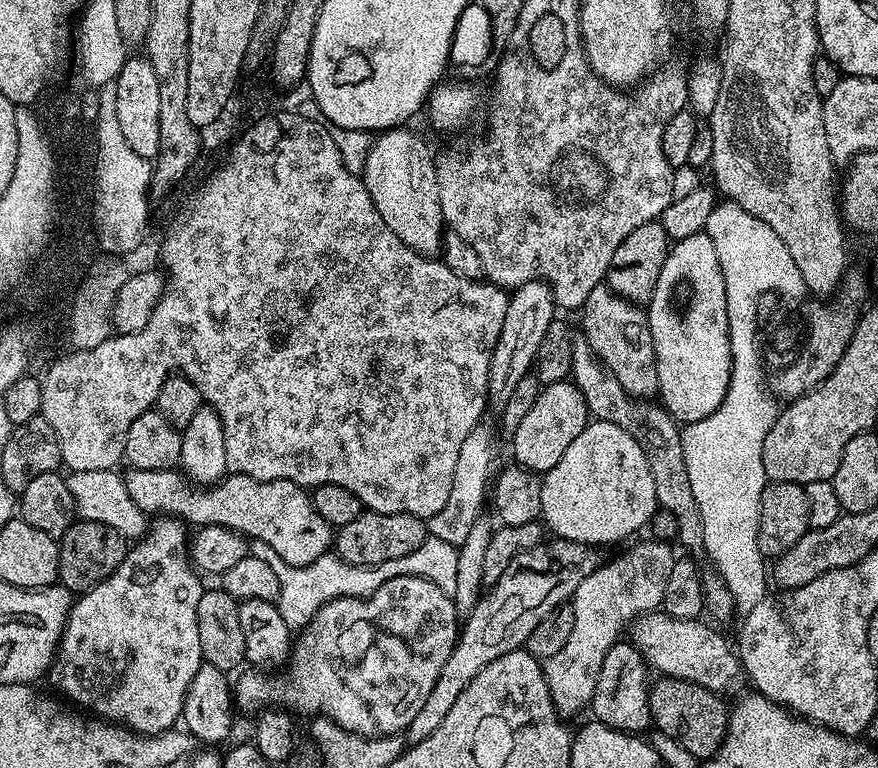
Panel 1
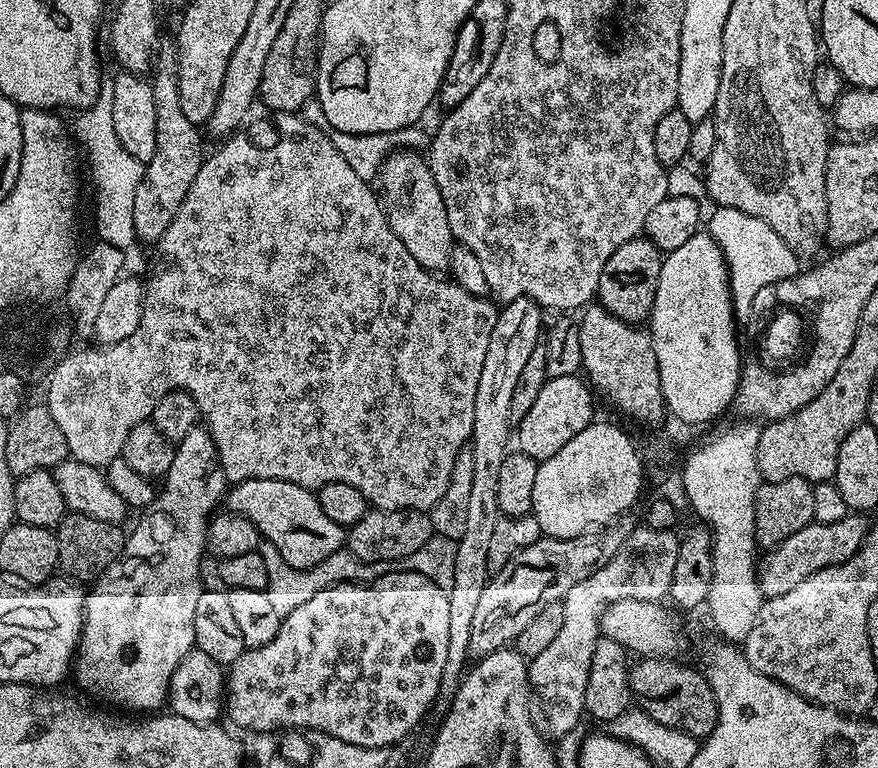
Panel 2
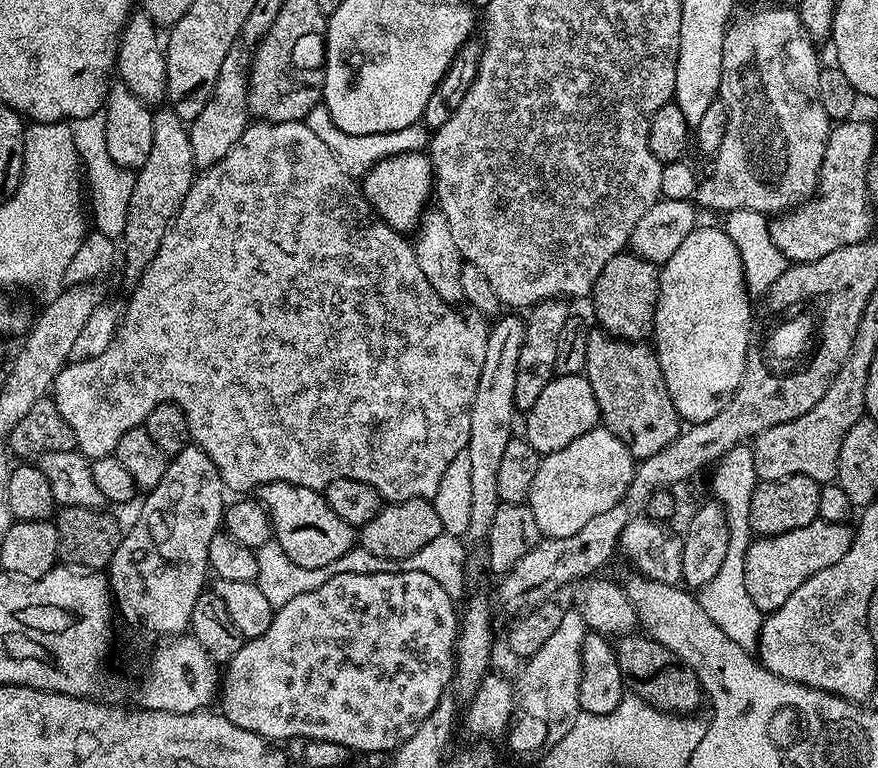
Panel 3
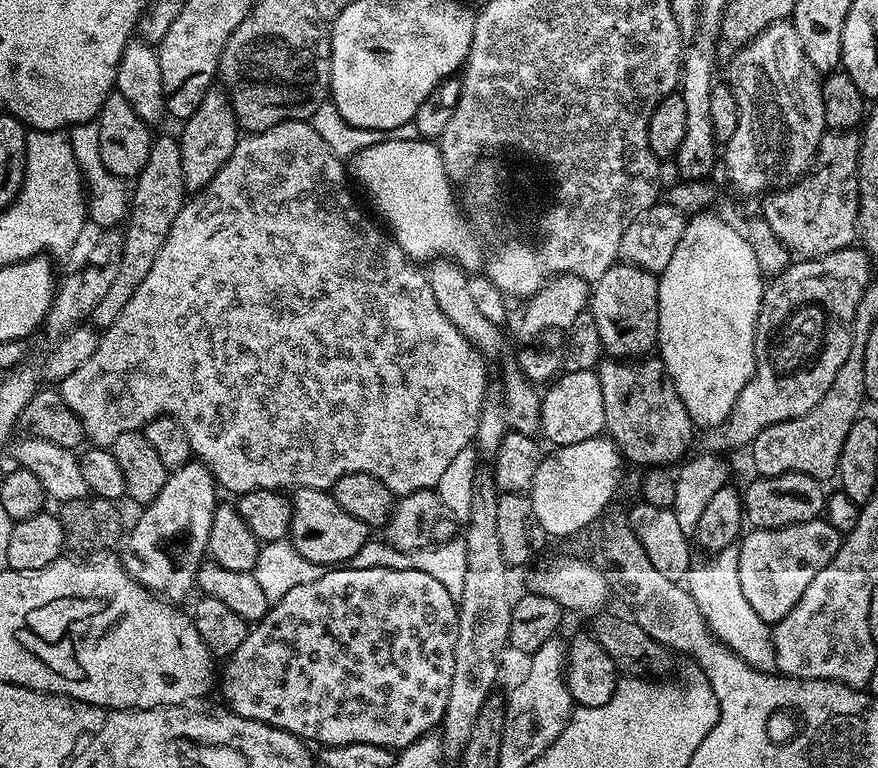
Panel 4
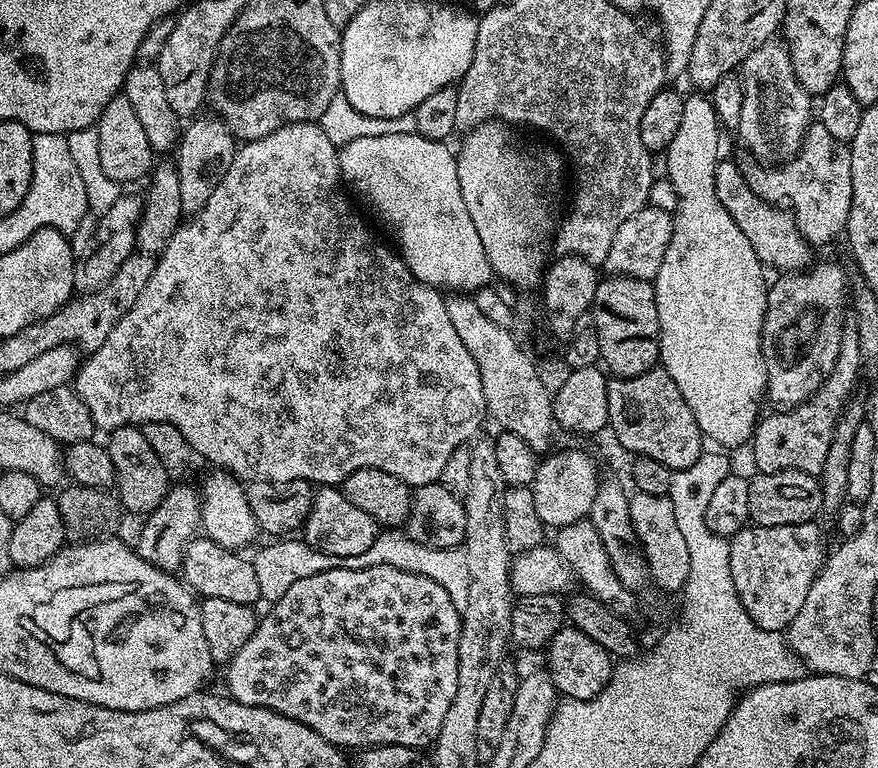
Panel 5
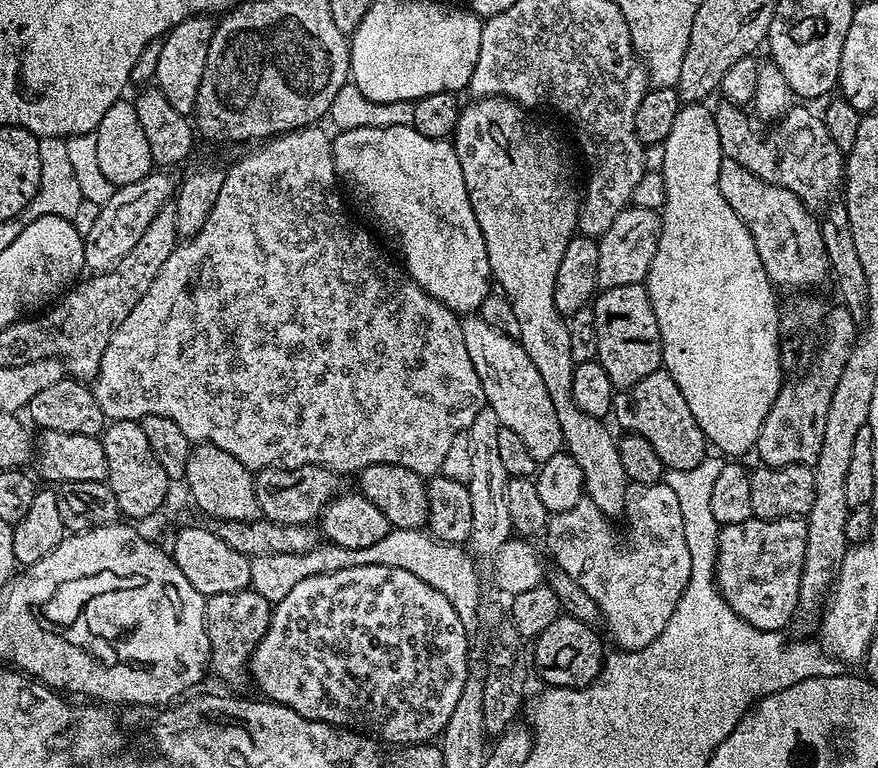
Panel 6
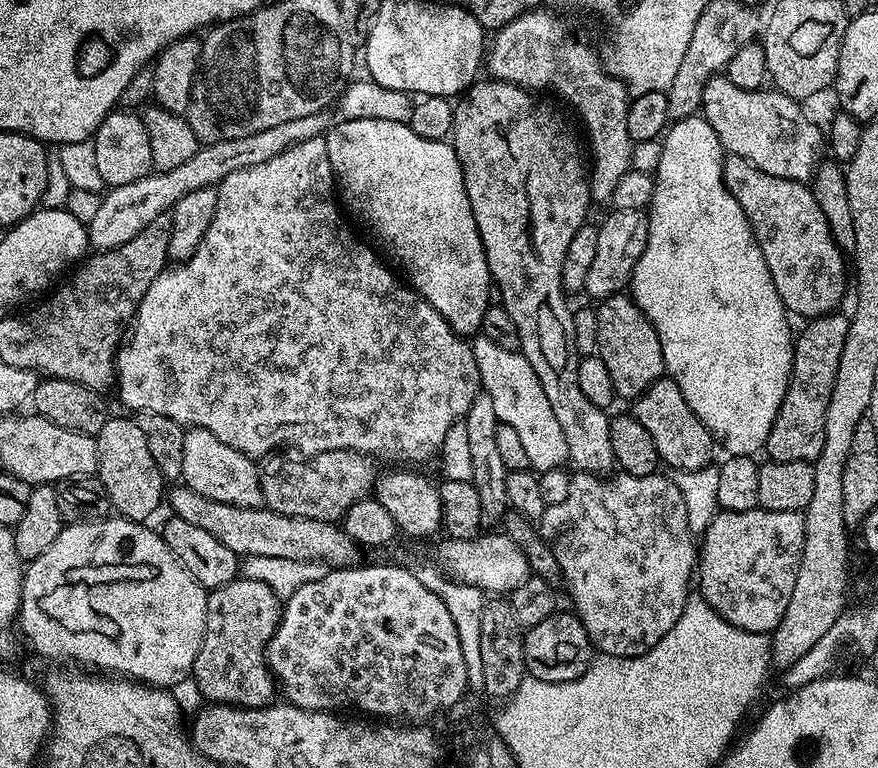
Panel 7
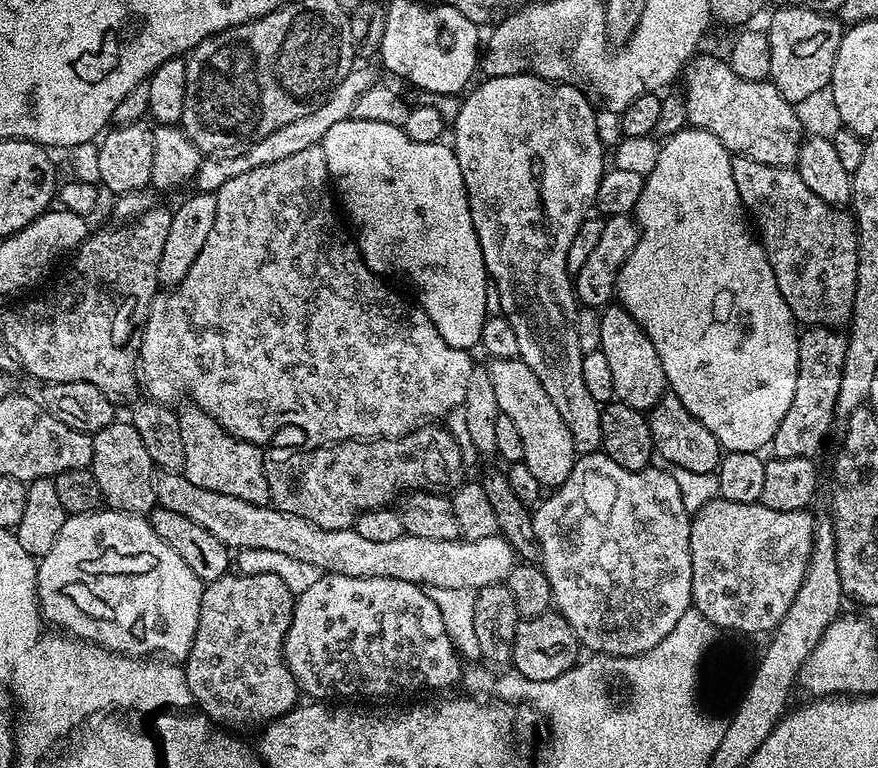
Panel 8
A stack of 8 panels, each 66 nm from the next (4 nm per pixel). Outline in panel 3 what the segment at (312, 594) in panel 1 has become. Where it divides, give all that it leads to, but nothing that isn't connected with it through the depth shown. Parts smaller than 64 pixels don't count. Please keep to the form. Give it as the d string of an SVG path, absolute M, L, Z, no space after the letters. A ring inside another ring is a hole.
M446 532L438 538L434 538L434 542L422 546L422 550L418 550L418 554L410 554L410 558L405 560L378 558L374 554L370 554L370 550L354 546L349 552L342 554L342 558L338 558L338 562L330 562L330 566L307 568L306 566L294 566L294 562L290 562L290 558L286 558L282 546L278 546L274 542L263 544L261 548L255 549L255 553L258 558L258 574L254 582L260 587L266 602L270 602L270 606L274 610L286 606L286 602L290 602L290 598L298 598L298 594L318 590L318 586L322 586L322 582L330 582L330 578L334 578L338 574L350 574L351 572L354 574L370 574L371 572L430 574L430 578L434 578L434 582L438 582L438 586L442 586L442 590L446 590L446 594L460 598L464 592L466 565L470 555L469 549L461 537L452 536Z

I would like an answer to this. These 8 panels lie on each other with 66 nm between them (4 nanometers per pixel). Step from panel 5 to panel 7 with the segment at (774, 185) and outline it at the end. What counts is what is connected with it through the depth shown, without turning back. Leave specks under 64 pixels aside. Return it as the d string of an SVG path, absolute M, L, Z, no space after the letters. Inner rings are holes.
M721 74L708 81L704 91L702 115L718 134L720 145L724 147L725 153L752 161L754 166L758 166L758 170L766 174L774 174L778 178L787 180L808 182L815 176L816 169L821 163L820 148L822 152L826 136L821 125L819 128L818 125L812 124L811 118L800 108L803 108L801 101L791 100L785 92L742 90L742 86L734 86L734 82L730 82L727 75Z

